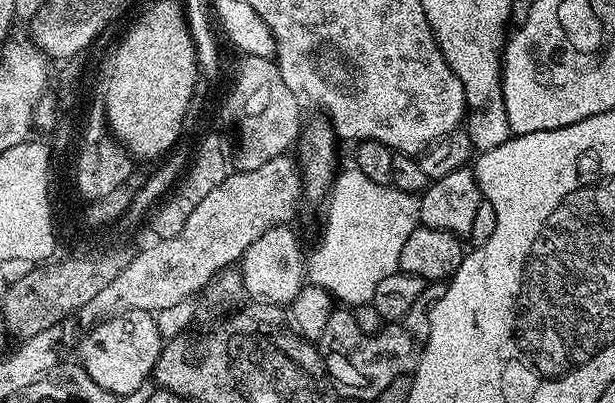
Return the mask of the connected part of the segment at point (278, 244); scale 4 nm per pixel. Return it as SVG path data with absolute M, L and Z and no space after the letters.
M290 223L279 224L265 230L249 250L245 250L241 261L244 293L252 301L287 306L303 289L305 283L305 248L299 245Z

